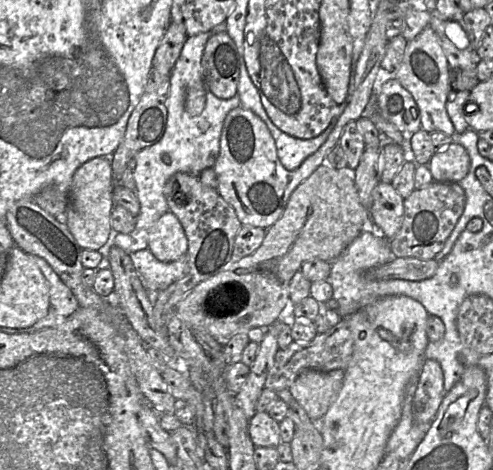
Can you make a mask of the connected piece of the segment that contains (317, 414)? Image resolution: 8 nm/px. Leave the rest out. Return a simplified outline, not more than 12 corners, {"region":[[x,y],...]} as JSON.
{"region":[[308,369],[289,390],[312,421],[336,399],[341,369]]}

